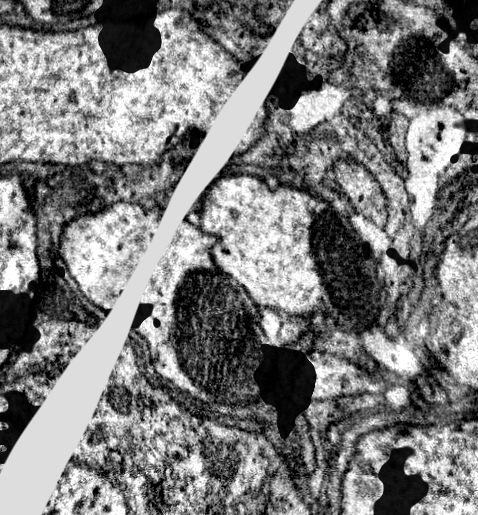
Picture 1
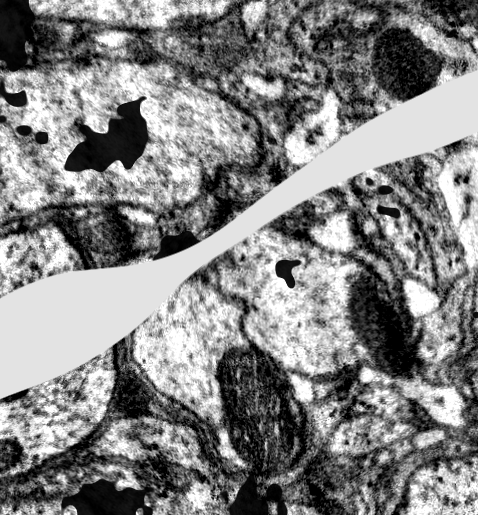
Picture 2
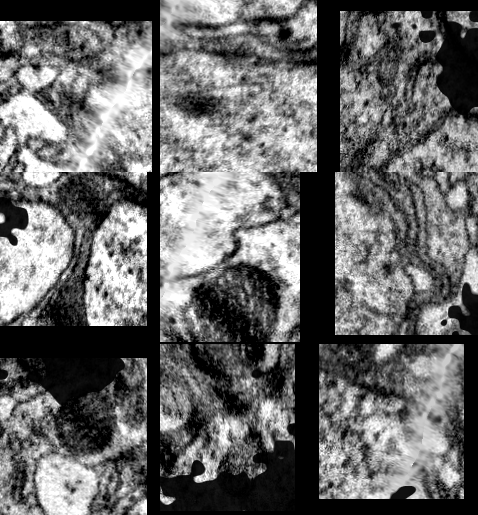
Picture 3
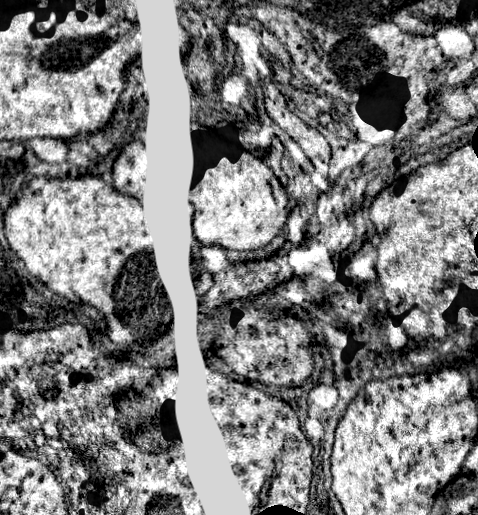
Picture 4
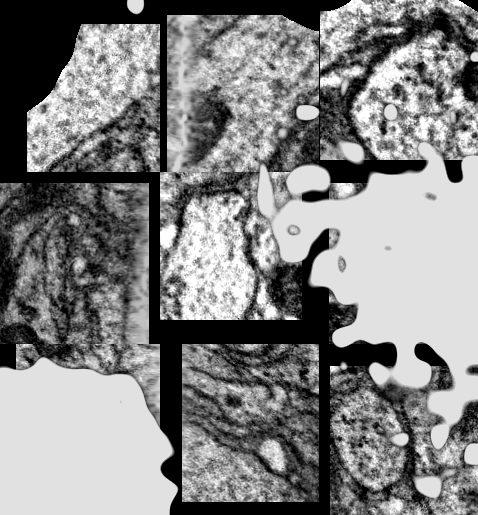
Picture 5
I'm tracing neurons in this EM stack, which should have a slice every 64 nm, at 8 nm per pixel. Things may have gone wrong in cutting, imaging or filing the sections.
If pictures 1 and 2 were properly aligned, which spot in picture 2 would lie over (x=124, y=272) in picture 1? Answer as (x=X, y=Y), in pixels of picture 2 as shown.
(x=182, y=365)

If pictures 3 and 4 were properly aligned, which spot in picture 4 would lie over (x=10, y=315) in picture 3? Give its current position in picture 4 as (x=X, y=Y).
(x=71, y=299)

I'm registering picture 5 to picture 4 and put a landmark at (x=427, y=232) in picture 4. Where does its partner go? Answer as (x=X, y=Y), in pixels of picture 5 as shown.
(x=188, y=489)

